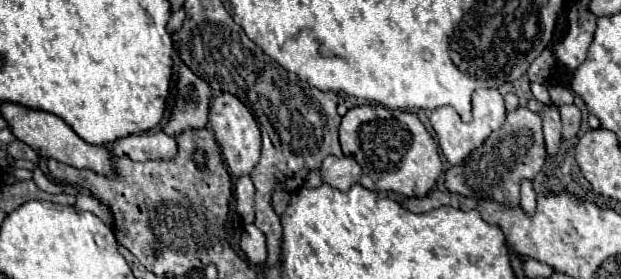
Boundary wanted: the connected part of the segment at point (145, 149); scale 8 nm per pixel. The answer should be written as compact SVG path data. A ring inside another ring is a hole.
M146 132L136 136L126 136L108 146L112 156L128 156L130 160L146 162L156 158L172 158L176 154L176 140L164 132Z

